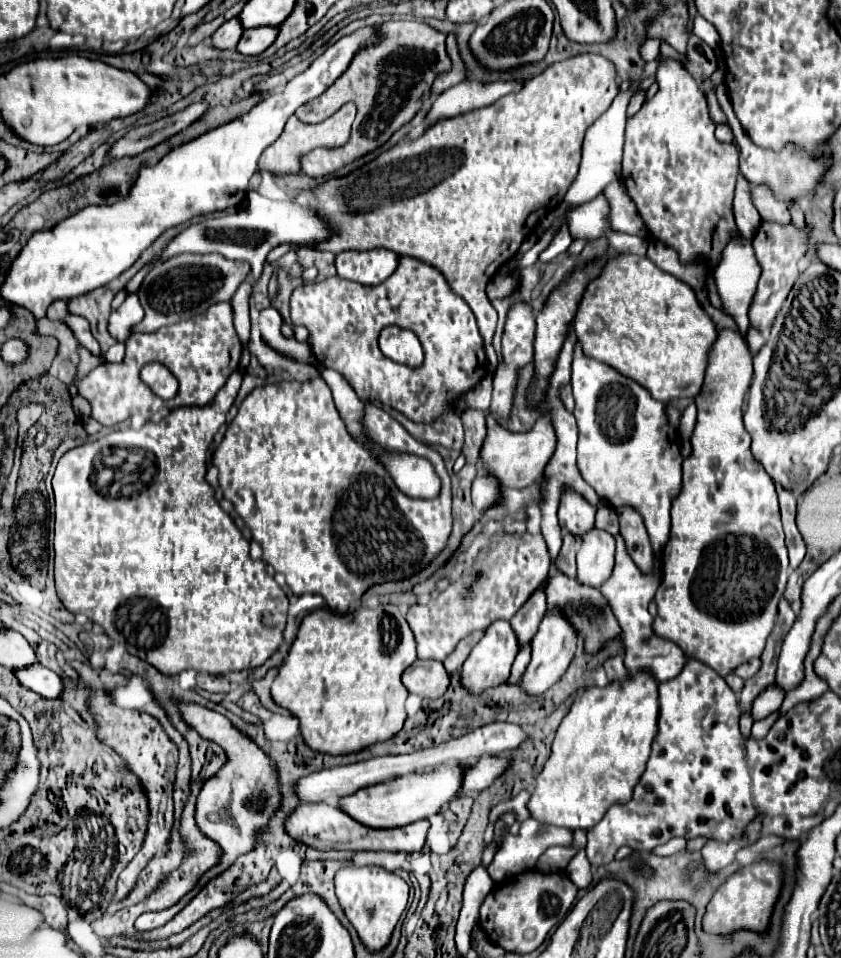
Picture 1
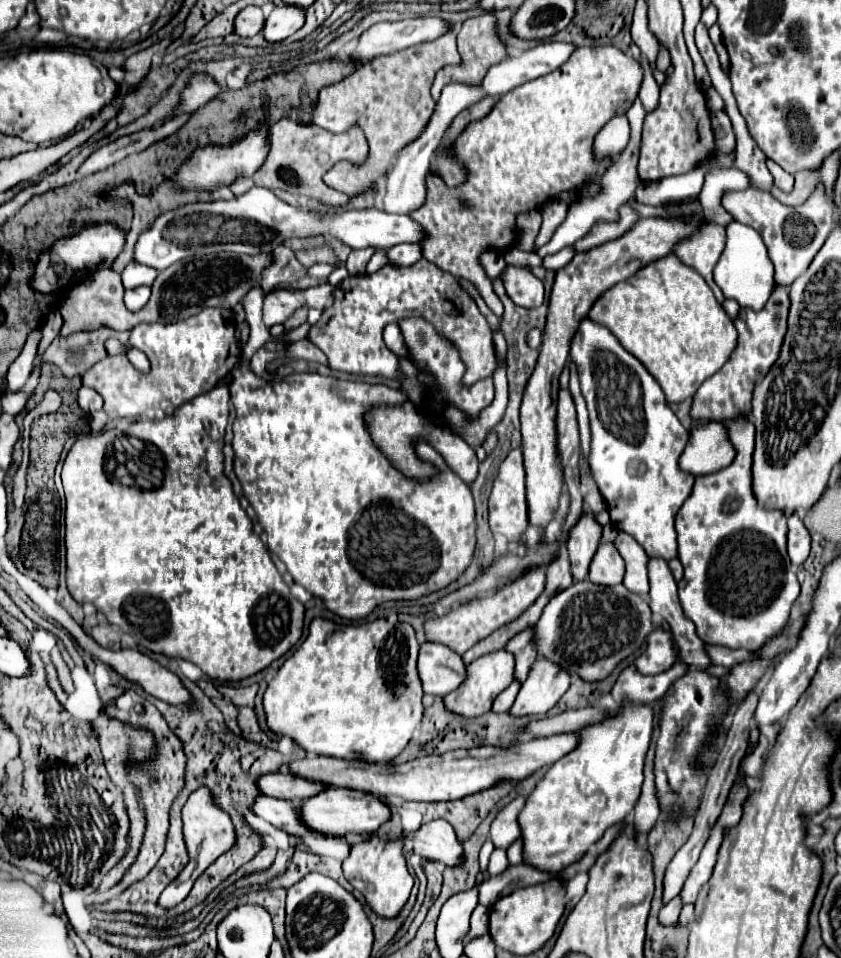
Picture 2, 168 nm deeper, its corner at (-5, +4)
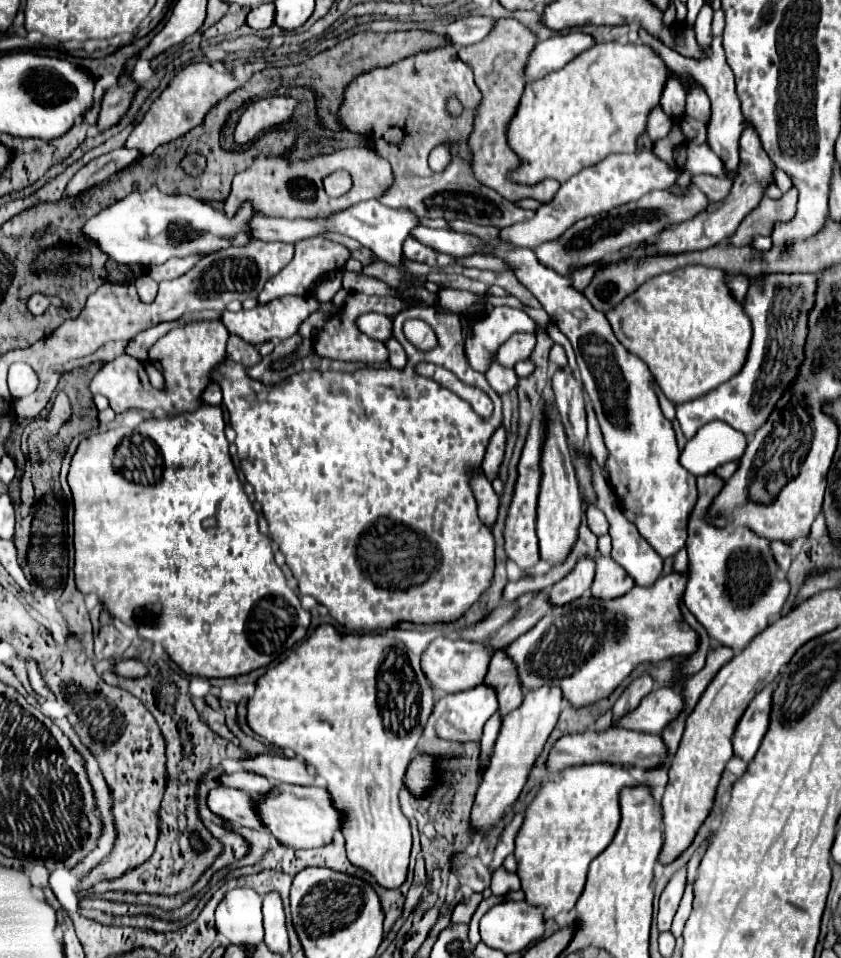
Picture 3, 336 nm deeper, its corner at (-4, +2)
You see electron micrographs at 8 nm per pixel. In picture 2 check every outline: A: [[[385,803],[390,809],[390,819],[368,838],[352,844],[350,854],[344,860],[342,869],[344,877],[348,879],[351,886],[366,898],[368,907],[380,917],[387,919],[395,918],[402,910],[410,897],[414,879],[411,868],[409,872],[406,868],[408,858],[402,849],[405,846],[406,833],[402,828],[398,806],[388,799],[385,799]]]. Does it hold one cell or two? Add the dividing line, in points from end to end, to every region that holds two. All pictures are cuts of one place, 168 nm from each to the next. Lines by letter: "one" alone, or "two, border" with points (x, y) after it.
A: one

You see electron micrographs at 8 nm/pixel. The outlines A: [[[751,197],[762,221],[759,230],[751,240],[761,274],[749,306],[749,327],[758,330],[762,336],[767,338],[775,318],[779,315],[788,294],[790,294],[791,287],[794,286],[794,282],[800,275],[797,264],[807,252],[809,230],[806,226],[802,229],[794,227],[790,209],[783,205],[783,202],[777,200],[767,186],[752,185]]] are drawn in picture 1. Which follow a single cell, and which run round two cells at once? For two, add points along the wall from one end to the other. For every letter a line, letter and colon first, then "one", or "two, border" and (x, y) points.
A: two, border (762, 221), (776, 222), (781, 225), (791, 223)

